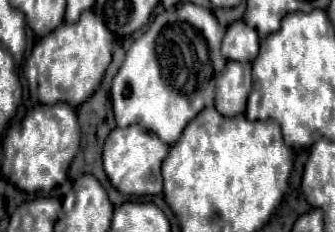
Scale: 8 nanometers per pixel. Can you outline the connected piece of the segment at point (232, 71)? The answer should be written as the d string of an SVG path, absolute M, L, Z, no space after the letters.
M228 62L216 84L216 110L222 116L244 114L246 98L251 90L251 64Z

